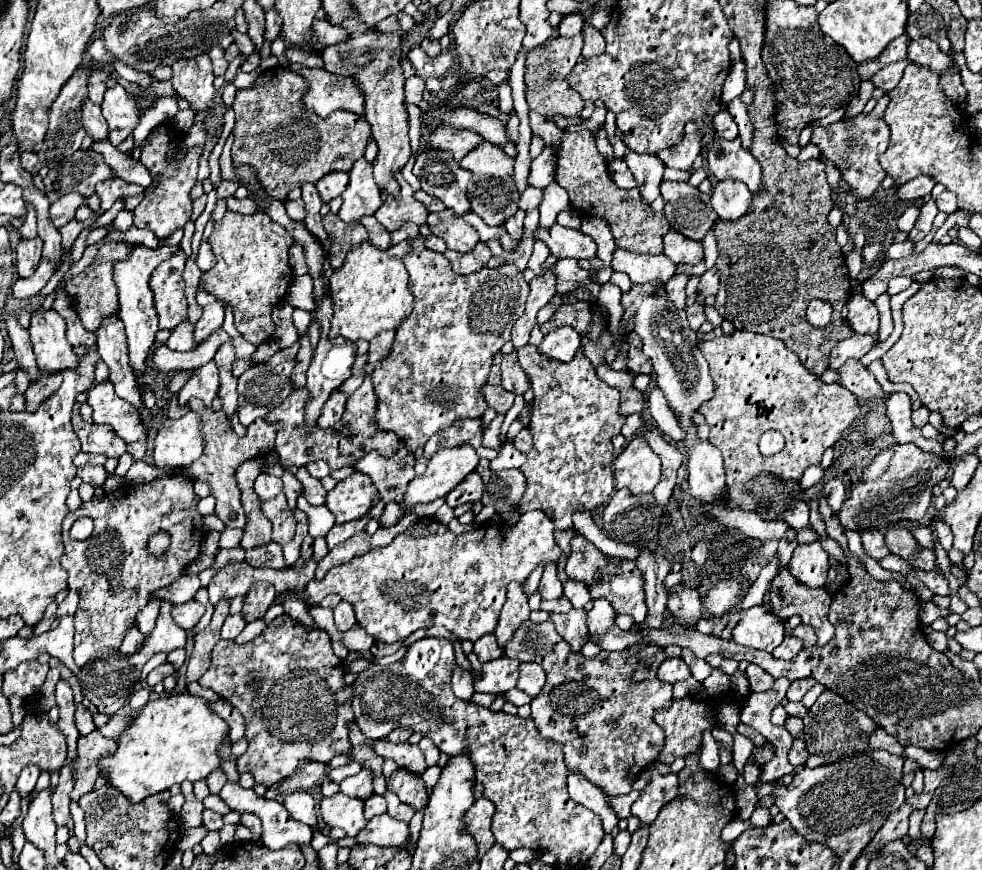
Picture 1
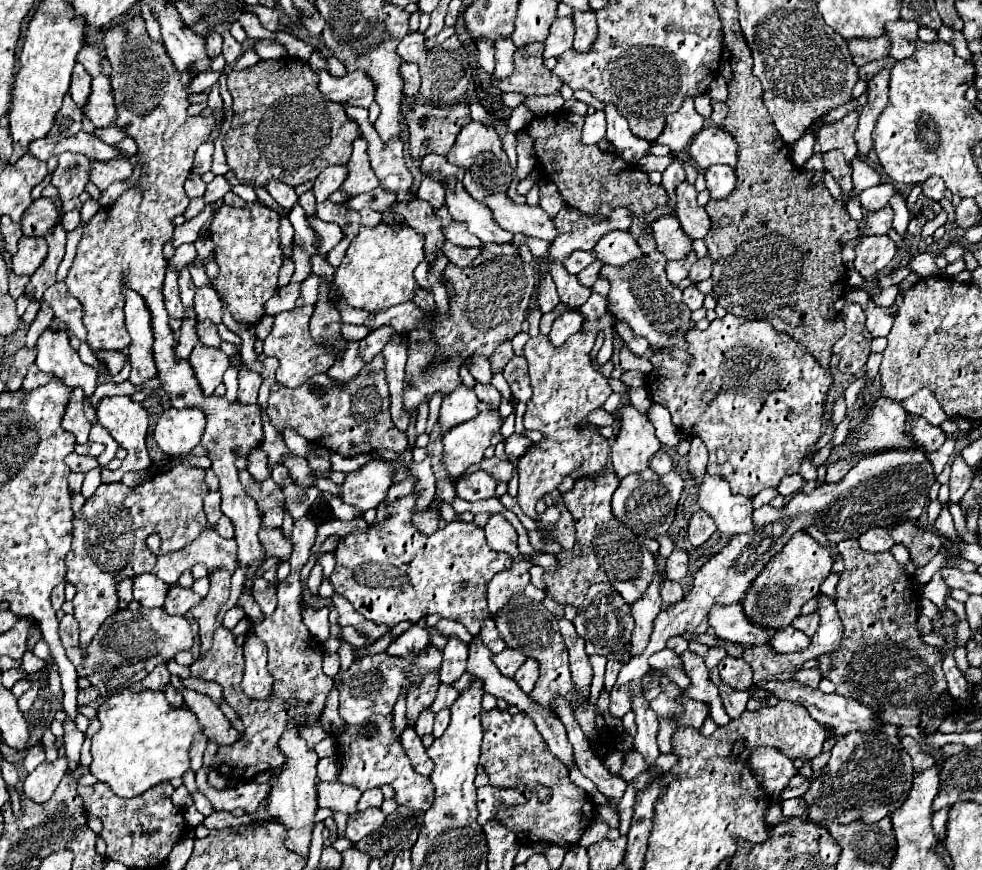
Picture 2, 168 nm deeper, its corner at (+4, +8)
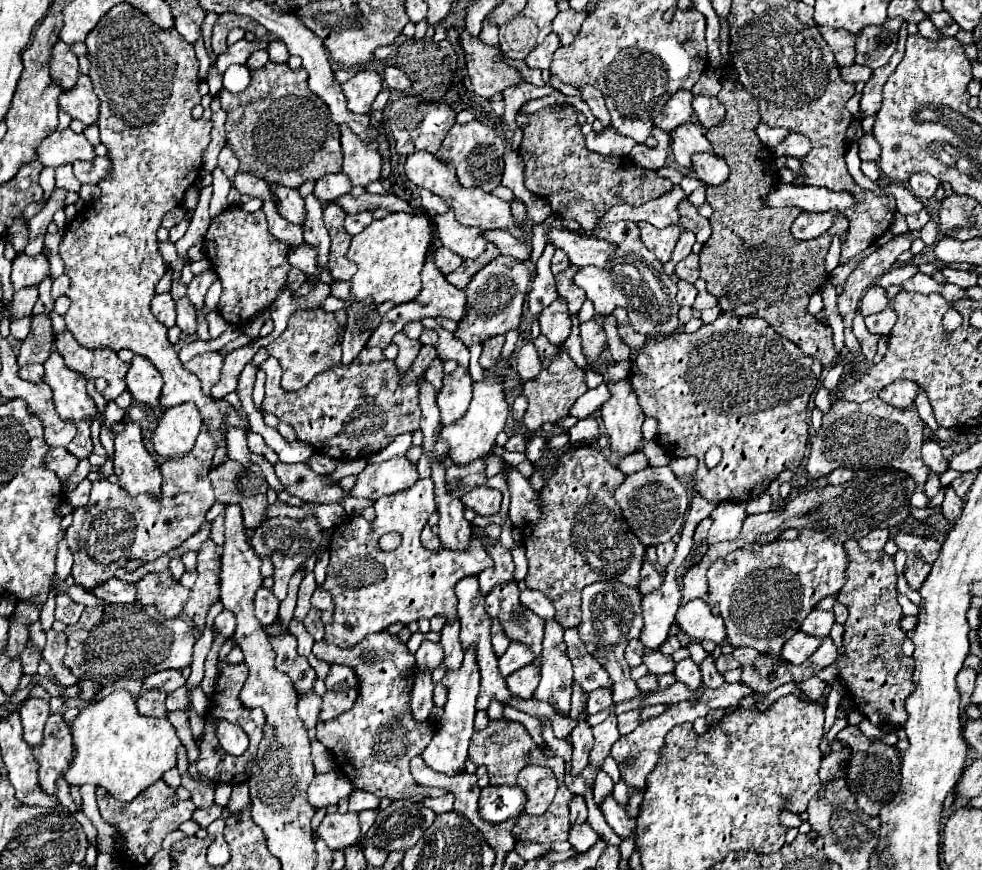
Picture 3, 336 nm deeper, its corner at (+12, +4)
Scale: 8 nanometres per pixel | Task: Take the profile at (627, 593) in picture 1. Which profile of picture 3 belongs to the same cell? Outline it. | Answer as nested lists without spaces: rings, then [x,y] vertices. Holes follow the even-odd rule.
[[[592,446],[568,448],[560,456],[554,476],[542,488],[540,522],[532,526],[524,526],[522,530],[526,558],[528,558],[528,576],[524,582],[530,590],[538,590],[548,596],[548,600],[556,608],[556,622],[560,622],[564,628],[578,626],[582,588],[592,582],[598,582],[602,574],[608,574],[610,580],[632,586],[632,588],[640,584],[640,568],[644,564],[646,548],[632,534],[632,530],[628,528],[628,524],[624,522],[620,514],[620,506],[612,498],[614,490],[624,482],[624,478],[626,476],[618,468],[610,466],[606,456],[598,448],[592,448]]]

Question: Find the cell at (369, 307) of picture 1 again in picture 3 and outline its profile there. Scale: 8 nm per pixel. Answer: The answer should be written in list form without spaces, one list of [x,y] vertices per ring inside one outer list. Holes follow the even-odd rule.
[[[392,212],[382,220],[374,220],[360,234],[352,236],[346,258],[358,266],[358,272],[350,278],[350,296],[358,302],[372,298],[374,304],[412,302],[420,286],[420,270],[432,240],[432,224],[426,214]]]

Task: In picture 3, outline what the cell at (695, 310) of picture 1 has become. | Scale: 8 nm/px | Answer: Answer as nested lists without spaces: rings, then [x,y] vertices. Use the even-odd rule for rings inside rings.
[[[678,282],[678,304],[680,306],[692,306],[696,298],[696,288],[688,282]]]

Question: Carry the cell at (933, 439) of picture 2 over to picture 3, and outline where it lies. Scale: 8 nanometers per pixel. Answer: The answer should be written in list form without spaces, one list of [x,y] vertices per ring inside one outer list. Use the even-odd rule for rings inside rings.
[[[924,440],[924,444],[922,444],[922,460],[936,474],[940,474],[940,472],[944,472],[948,468],[948,462],[946,462],[946,458],[942,454],[942,446],[938,444],[938,440]]]

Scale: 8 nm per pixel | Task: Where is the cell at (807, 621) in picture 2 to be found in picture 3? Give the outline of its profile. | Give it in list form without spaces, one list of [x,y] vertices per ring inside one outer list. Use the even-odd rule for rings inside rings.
[[[812,610],[808,614],[808,618],[802,622],[800,632],[816,636],[816,638],[824,638],[824,636],[830,634],[832,624],[834,624],[832,610],[828,610],[828,612],[824,612],[824,610]]]

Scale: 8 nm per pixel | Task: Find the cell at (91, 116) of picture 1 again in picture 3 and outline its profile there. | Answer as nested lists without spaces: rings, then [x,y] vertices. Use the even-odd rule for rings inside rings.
[[[62,40],[56,42],[54,50],[52,50],[52,76],[60,80],[62,88],[68,92],[72,90],[72,86],[76,84],[76,80],[80,78],[80,70],[78,70],[78,58],[68,50],[68,44],[64,44]]]

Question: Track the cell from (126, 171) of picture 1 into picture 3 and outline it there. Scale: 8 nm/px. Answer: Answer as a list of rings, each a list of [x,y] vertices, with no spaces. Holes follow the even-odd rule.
[[[70,128],[64,132],[50,134],[36,150],[36,160],[42,166],[62,166],[76,160],[92,162],[96,158],[94,146],[86,140],[84,134],[76,134]]]

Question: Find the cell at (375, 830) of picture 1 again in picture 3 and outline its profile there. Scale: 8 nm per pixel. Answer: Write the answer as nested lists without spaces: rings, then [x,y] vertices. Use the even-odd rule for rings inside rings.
[[[356,812],[346,814],[328,814],[318,826],[316,834],[328,844],[332,850],[344,850],[360,840],[360,820]]]

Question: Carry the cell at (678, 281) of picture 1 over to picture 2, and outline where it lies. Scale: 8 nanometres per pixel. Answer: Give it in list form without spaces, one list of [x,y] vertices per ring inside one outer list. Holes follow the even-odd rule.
[[[692,250],[692,252],[688,252],[688,256],[684,256],[682,260],[668,262],[668,264],[666,264],[668,280],[670,280],[674,286],[678,286],[678,282],[680,282],[680,280],[684,280],[684,278],[688,276],[688,268],[690,268],[696,260],[698,260],[698,258],[696,258],[696,252]]]

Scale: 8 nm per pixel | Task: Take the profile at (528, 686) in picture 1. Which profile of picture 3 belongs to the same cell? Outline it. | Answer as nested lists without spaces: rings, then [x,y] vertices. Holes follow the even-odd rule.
[[[528,664],[520,670],[516,670],[516,674],[510,674],[506,678],[506,684],[508,684],[508,690],[518,696],[518,698],[532,698],[536,686],[538,686],[538,680],[540,680],[540,670],[536,670],[536,666]]]

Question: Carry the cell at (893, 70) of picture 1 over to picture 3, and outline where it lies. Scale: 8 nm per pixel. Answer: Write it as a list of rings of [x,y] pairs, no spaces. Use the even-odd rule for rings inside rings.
[[[852,64],[848,68],[840,68],[840,74],[844,82],[868,82],[868,78],[872,76],[872,70],[862,64]]]

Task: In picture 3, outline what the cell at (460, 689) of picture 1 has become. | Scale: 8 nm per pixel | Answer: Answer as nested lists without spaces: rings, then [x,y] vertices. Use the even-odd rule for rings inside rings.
[[[450,622],[442,628],[440,636],[440,644],[444,648],[444,660],[442,664],[446,666],[446,672],[452,672],[452,670],[458,670],[458,666],[462,664],[462,646],[460,646],[460,640],[458,640],[458,632],[460,632],[460,624],[458,622]]]

